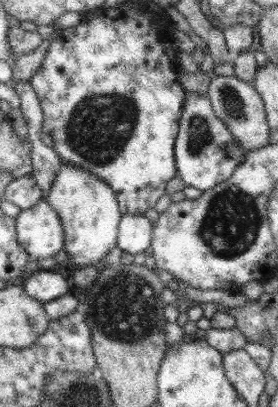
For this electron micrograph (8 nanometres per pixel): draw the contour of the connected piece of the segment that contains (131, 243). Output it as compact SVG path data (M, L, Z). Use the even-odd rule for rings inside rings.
M125 214L118 225L117 246L133 256L144 252L150 246L153 226L144 215Z

